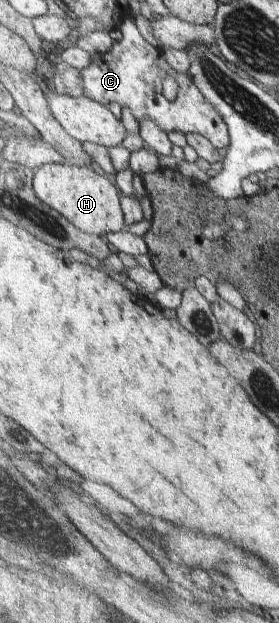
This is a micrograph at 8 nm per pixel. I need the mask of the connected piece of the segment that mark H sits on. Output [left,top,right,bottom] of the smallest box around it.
[33,164,126,235]

